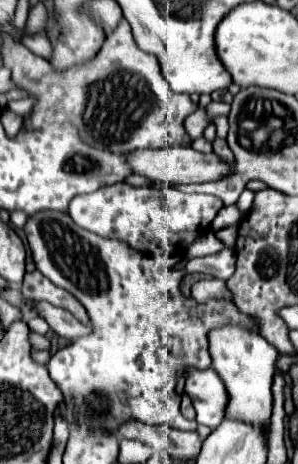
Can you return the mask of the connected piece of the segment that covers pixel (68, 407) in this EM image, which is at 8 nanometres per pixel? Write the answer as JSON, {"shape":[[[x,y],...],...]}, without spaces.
{"shape":[[[45,212],[43,216],[31,216],[25,224],[25,236],[29,240],[37,270],[53,284],[69,290],[85,306],[95,328],[91,336],[79,338],[71,346],[57,350],[49,360],[51,380],[63,392],[63,402],[59,404],[61,418],[75,424],[87,424],[93,430],[103,430],[109,434],[117,434],[119,426],[133,418],[153,426],[167,424],[177,430],[195,430],[197,422],[189,422],[179,412],[181,396],[177,394],[177,376],[183,368],[205,370],[211,366],[211,356],[207,350],[207,332],[211,328],[243,322],[247,328],[257,330],[255,324],[245,318],[233,302],[209,300],[205,304],[197,304],[193,298],[185,298],[179,290],[179,282],[192,272],[185,272],[185,268],[155,270],[151,256],[131,252],[119,242],[103,240],[101,236],[71,224],[67,212]]]}

